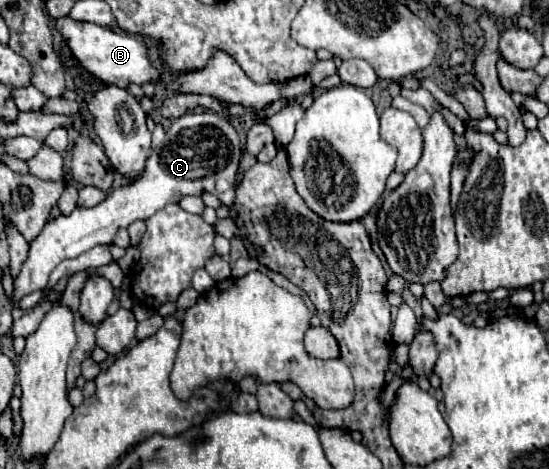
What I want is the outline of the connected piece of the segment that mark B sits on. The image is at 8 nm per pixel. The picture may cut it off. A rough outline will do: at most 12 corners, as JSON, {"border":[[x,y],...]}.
{"border":[[72,17],[56,29],[82,69],[128,87],[154,83],[146,45]]}

